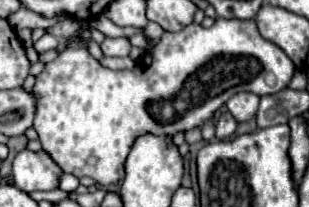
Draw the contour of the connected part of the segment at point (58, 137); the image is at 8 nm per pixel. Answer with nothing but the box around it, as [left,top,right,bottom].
[32,18,292,186]

